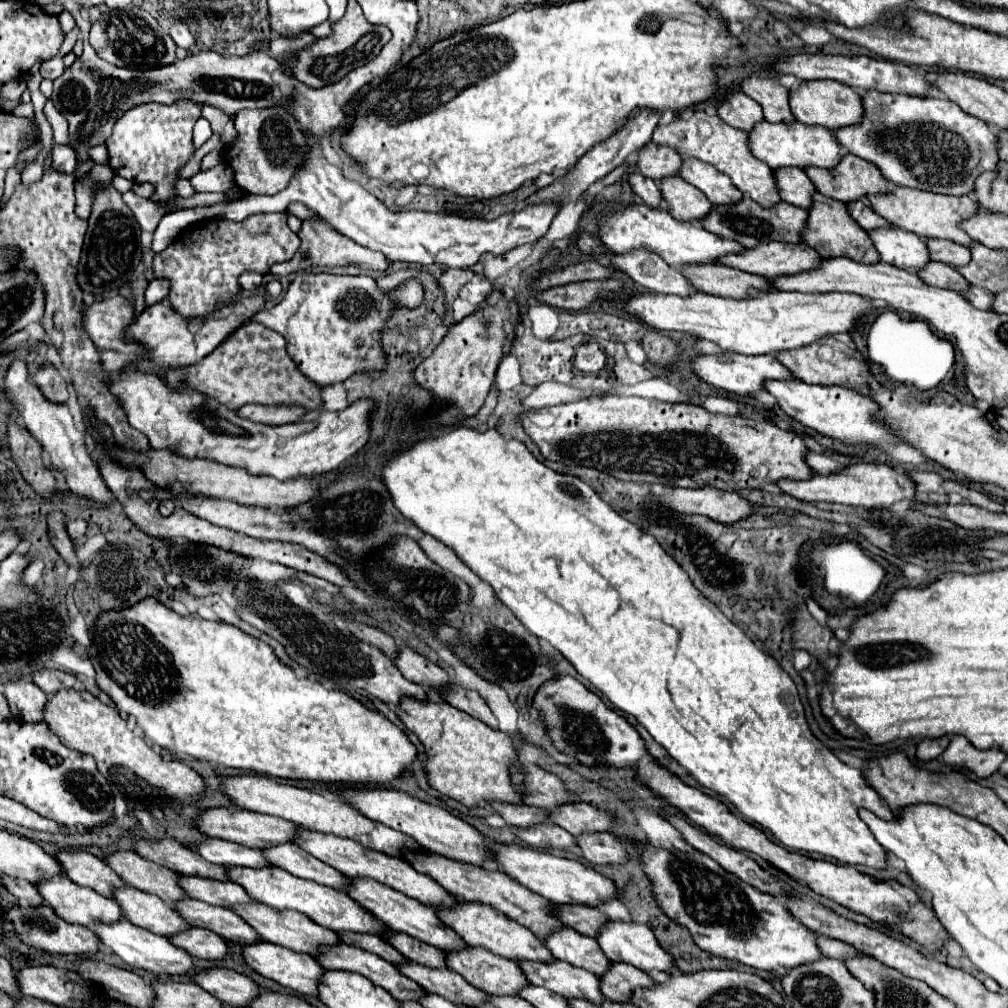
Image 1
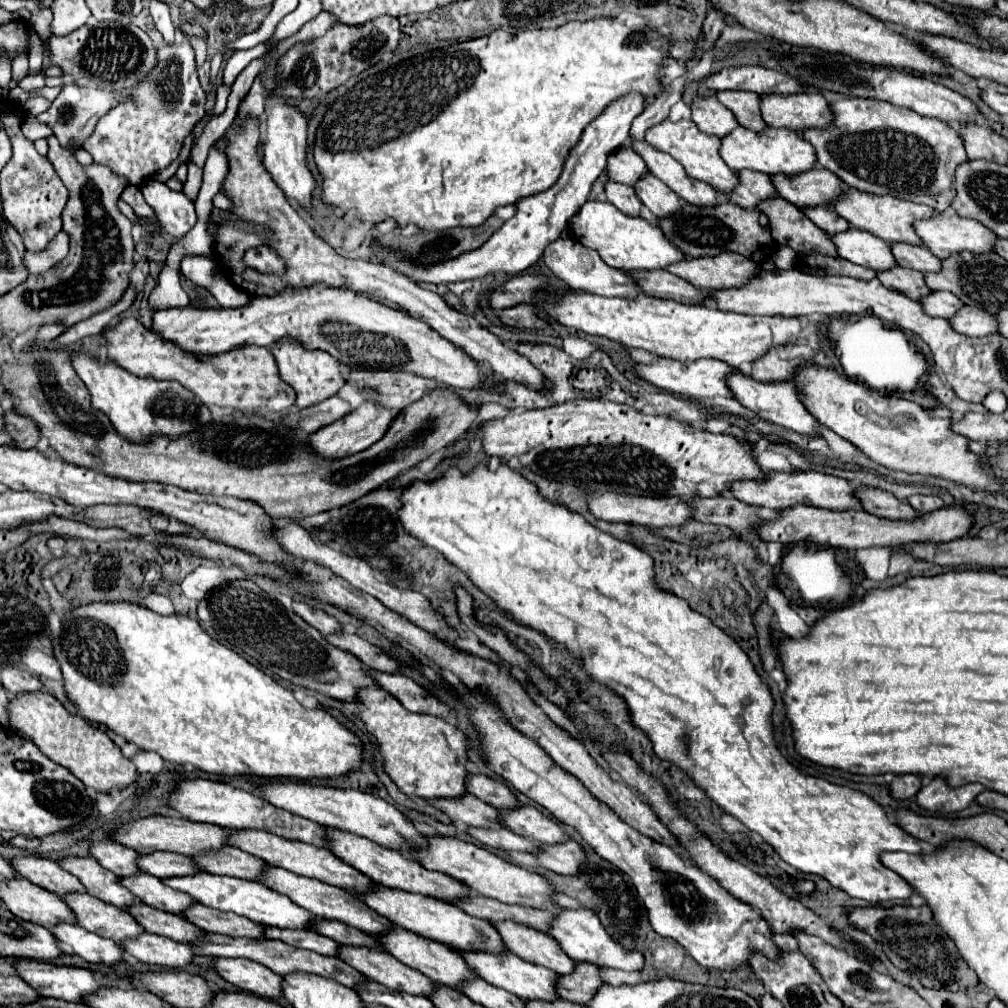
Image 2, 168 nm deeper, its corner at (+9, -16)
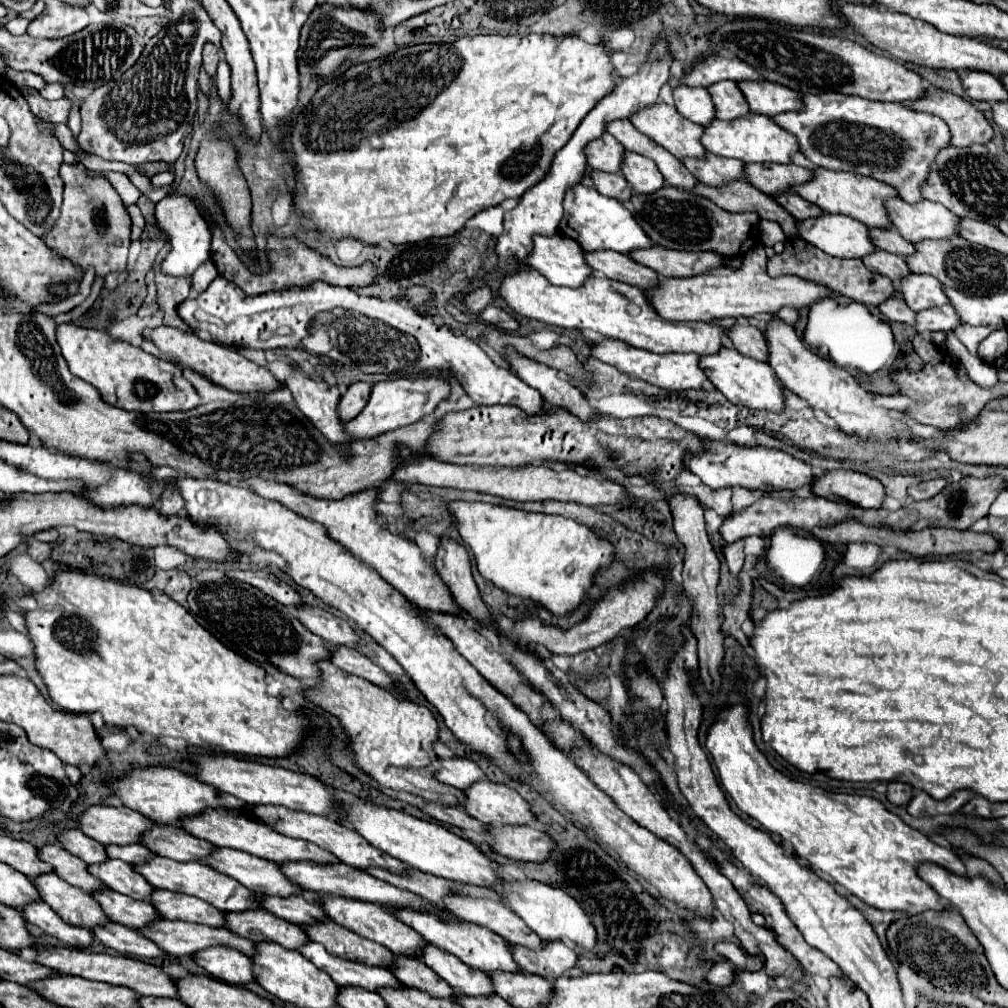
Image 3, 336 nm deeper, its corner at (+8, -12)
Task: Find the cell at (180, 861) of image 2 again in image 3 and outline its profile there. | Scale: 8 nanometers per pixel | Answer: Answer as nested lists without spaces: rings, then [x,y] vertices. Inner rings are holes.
[[[108,844],[106,846],[106,854],[108,858],[118,858],[124,860],[128,864],[136,864],[136,862],[144,862],[150,860],[150,856],[154,856],[146,846],[142,844],[126,844],[126,846],[118,846],[118,844]]]

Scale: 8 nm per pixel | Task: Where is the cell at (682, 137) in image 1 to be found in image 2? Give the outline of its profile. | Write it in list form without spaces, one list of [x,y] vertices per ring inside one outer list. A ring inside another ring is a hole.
[[[663,120],[661,124],[649,128],[649,132],[645,134],[645,140],[661,150],[671,154],[685,170],[689,176],[693,176],[695,180],[707,182],[711,184],[715,190],[723,192],[723,194],[731,194],[733,188],[739,184],[739,176],[737,172],[733,172],[721,158],[719,150],[721,150],[721,140],[715,136],[709,136],[705,132],[701,132],[697,128],[697,124],[693,120],[679,120],[679,122],[671,122],[671,120]]]

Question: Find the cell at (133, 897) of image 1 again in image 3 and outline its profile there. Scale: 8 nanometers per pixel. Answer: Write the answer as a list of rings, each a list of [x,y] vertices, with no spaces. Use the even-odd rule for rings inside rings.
[[[46,872],[44,876],[34,878],[32,884],[38,890],[40,898],[62,920],[66,920],[72,926],[94,928],[98,924],[110,922],[110,920],[106,920],[106,914],[102,912],[102,908],[98,908],[98,902],[92,896],[88,896],[88,892],[66,884],[54,872]]]

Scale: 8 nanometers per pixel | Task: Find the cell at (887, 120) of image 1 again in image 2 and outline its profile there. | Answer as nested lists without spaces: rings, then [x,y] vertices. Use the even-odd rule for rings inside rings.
[[[845,98],[831,102],[831,110],[835,112],[833,126],[829,130],[803,130],[803,138],[813,144],[817,152],[817,162],[837,174],[849,188],[871,192],[877,196],[897,196],[901,200],[911,200],[917,204],[927,204],[937,212],[943,212],[951,206],[957,196],[953,180],[957,166],[965,164],[967,152],[961,136],[949,124],[937,118],[925,118],[917,112],[901,106],[893,106],[889,102],[873,100],[873,98]]]

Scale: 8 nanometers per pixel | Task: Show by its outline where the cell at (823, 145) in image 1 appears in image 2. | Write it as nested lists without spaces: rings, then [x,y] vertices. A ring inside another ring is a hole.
[[[739,126],[739,128],[735,128],[735,132],[725,136],[721,142],[723,142],[721,144],[721,158],[735,172],[747,168],[747,170],[765,172],[769,176],[773,176],[773,174],[795,176],[795,174],[809,172],[817,164],[815,148],[793,130],[765,128],[763,132],[753,132],[753,130],[747,130],[747,128]]]

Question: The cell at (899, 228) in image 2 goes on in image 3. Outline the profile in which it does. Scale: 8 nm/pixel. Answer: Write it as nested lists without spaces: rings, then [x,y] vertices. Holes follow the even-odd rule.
[[[814,168],[812,170],[812,180],[806,184],[796,184],[792,188],[798,196],[804,200],[820,206],[824,212],[836,212],[836,214],[846,214],[854,220],[860,220],[868,228],[886,228],[890,226],[890,220],[886,216],[886,210],[882,208],[882,200],[886,196],[898,196],[888,184],[882,184],[874,178],[856,174],[856,172],[838,172],[838,170],[826,170],[826,168]]]

